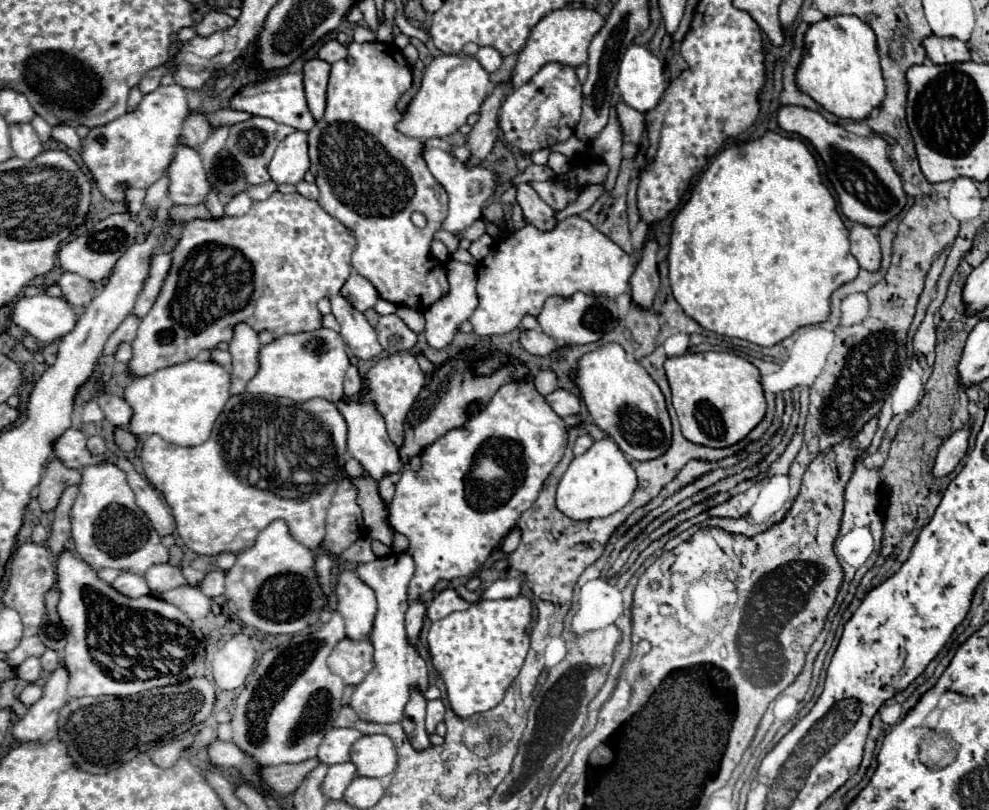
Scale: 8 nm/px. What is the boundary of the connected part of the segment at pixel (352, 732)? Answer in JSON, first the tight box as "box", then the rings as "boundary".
{"box":[318,728,362,764],"boundary":[[[332,728],[320,748],[318,748],[318,758],[324,764],[340,764],[350,760],[350,748],[352,744],[360,738],[362,734],[356,728]]]}

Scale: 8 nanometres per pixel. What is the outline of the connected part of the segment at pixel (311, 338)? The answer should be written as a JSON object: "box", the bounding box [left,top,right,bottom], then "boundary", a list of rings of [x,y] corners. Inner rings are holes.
{"box":[246,328,350,402],"boundary":[[[320,328],[314,332],[288,334],[274,340],[268,346],[262,346],[260,370],[248,382],[246,390],[250,394],[270,394],[280,398],[290,398],[294,402],[312,400],[318,396],[330,402],[338,402],[342,398],[342,384],[344,384],[344,374],[348,366],[350,366],[350,360],[346,356],[346,344],[342,342],[338,332]],[[314,342],[320,342],[316,350],[310,348],[310,344]]]}

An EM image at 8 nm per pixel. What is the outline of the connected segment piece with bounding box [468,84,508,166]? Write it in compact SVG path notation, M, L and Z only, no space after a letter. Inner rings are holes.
M498 84L494 88L494 92L482 104L480 120L476 122L476 126L472 128L472 132L468 136L468 146L472 152L468 166L480 164L488 156L488 152L492 150L492 146L498 138L498 110L506 96L506 88L508 88L508 84Z

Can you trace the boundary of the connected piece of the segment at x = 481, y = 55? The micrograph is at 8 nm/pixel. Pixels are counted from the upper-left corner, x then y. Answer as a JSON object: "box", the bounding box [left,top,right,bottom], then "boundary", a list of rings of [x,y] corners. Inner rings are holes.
{"box":[476,46,502,72],"boundary":[[[482,46],[480,50],[478,50],[478,54],[476,54],[476,60],[488,70],[488,72],[496,72],[500,66],[502,66],[502,56],[500,56],[500,52],[496,52],[496,48],[492,48],[492,46]]]}

